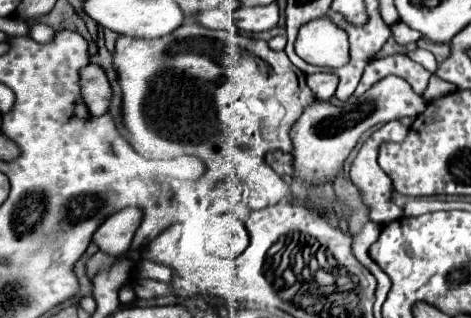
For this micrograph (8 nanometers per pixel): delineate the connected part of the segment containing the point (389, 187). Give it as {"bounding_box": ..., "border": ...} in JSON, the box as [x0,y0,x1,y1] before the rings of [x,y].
{"bounding_box":[349,120,409,224],"border":[[[393,120],[393,122],[387,122],[383,124],[379,130],[375,130],[367,140],[365,144],[361,146],[351,170],[349,170],[349,177],[354,185],[358,188],[361,193],[361,198],[365,202],[365,206],[369,208],[370,214],[369,218],[377,224],[387,224],[391,220],[397,220],[403,216],[403,210],[399,206],[395,206],[391,202],[391,195],[393,193],[393,184],[391,178],[381,170],[381,166],[377,164],[377,156],[379,156],[379,146],[383,142],[403,142],[405,136],[407,136],[409,128],[405,124],[401,124],[399,120]]]}

